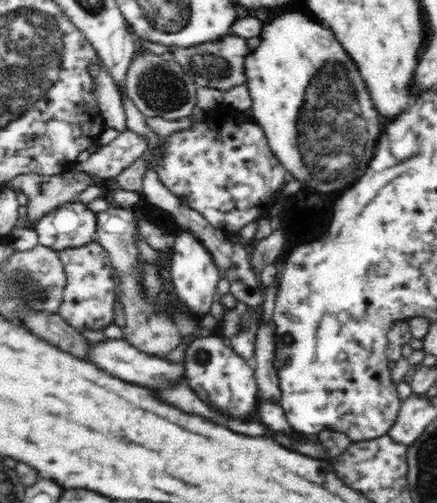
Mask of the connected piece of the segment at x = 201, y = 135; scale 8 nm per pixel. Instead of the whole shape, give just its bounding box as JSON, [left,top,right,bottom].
[155,114,289,236]

